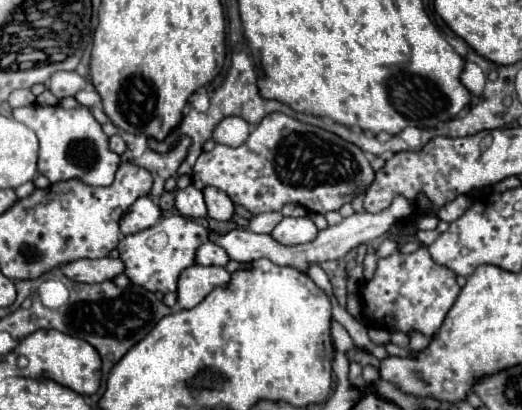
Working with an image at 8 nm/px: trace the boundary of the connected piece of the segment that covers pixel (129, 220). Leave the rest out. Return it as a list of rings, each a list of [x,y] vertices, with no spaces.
[[[150,196],[138,198],[120,220],[122,234],[134,234],[154,226],[160,220],[160,208]]]

